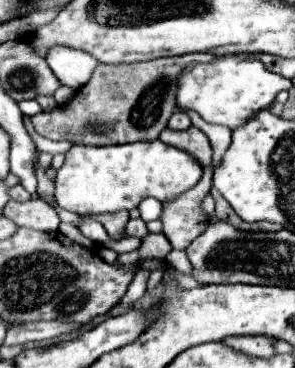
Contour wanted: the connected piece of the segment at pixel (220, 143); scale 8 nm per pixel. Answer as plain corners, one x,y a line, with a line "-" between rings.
184,110
190,117
192,125
202,130
209,138
213,148
212,165
215,169
231,143
231,130
225,126
210,125
192,110

